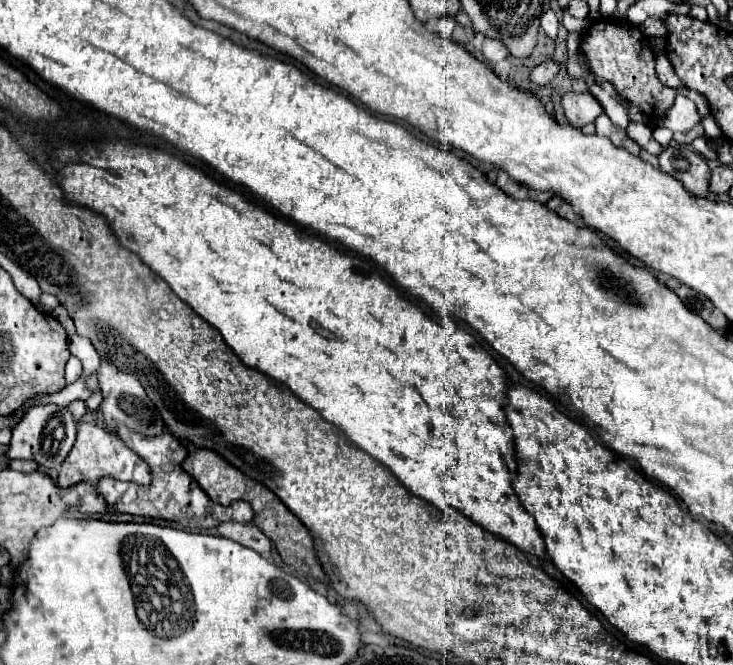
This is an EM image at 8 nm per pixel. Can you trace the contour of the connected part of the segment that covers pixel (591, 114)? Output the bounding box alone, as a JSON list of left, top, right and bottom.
[562,90,604,128]

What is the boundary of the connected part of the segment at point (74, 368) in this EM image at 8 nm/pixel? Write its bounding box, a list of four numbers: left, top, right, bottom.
[66,356,82,384]

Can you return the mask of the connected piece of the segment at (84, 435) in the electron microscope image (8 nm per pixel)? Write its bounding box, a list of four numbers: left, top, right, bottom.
[58,422,152,488]

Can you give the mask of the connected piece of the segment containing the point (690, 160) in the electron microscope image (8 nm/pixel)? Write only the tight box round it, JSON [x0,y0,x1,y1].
[658,146,710,196]

